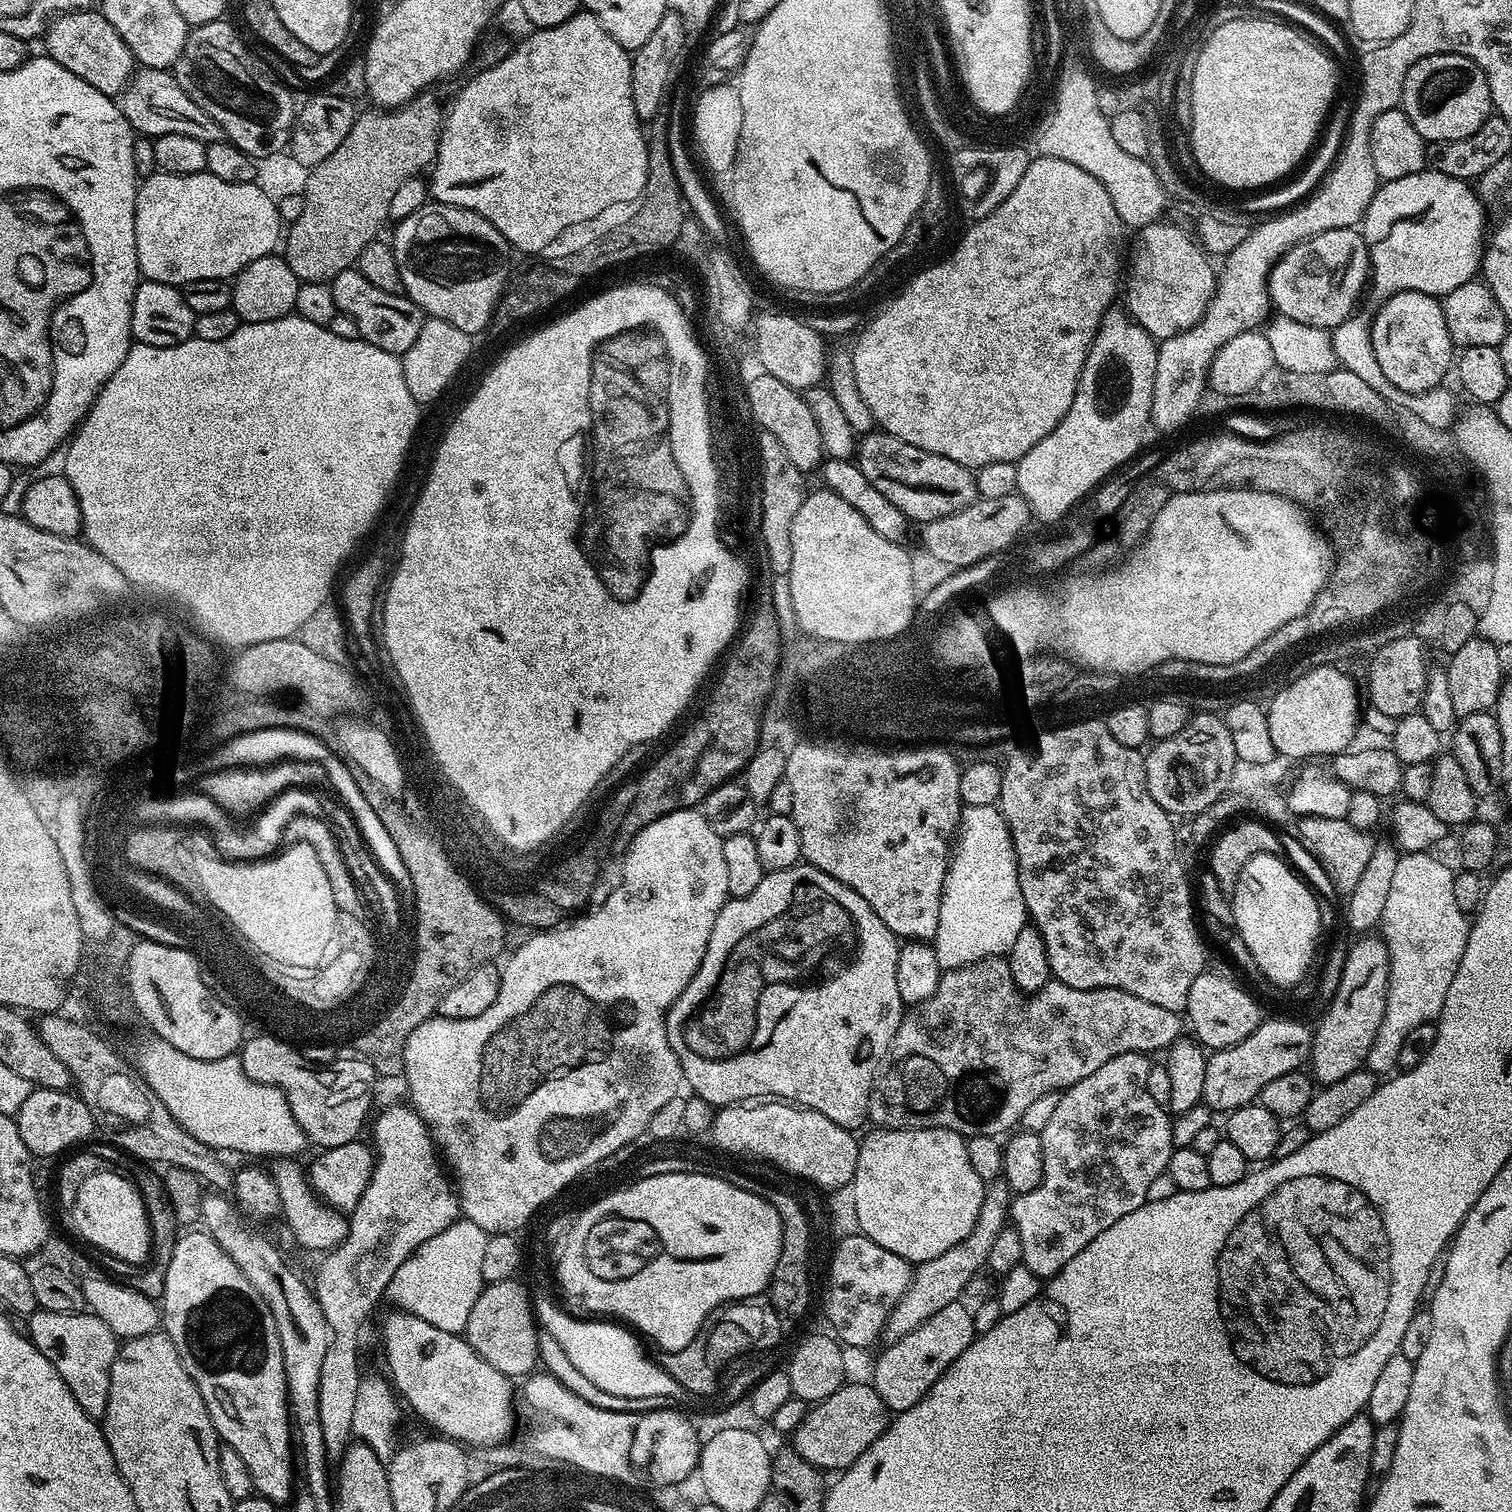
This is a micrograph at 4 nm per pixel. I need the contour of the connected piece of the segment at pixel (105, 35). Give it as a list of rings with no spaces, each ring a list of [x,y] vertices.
[[[103,11],[66,12],[57,15],[49,23],[43,37],[47,55],[54,62],[66,66],[70,74],[78,74],[82,82],[90,82],[94,90],[102,90],[102,94],[116,98],[124,91],[124,87],[137,71],[136,59],[130,54],[130,46],[122,42],[118,30],[106,22]]]

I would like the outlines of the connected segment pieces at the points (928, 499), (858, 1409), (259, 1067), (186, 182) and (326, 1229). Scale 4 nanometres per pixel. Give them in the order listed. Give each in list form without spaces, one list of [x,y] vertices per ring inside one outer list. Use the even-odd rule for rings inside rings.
[[[873,430],[859,437],[854,463],[870,486],[886,494],[886,498],[917,525],[934,522],[934,518],[946,518],[946,514],[954,514],[978,499],[973,469],[950,462],[950,458],[942,458],[942,454],[918,450],[918,446],[910,446],[902,442],[902,438],[894,438],[883,430]]]
[[[846,1382],[830,1398],[809,1407],[802,1422],[790,1433],[790,1447],[815,1468],[832,1474],[848,1468],[887,1430],[890,1423],[888,1407],[878,1398],[871,1383]]]
[[[249,1035],[239,1049],[238,1055],[248,1077],[259,1084],[274,1084],[284,1089],[298,1126],[302,1126],[313,1145],[317,1144],[317,1149],[346,1146],[346,1142],[357,1139],[372,1108],[372,1087],[378,1082],[374,1069],[364,1062],[351,1060],[337,1060],[320,1066],[324,1068],[315,1068],[312,1065],[315,1063],[287,1040],[263,1035]]]
[[[157,170],[143,177],[136,190],[134,214],[141,277],[177,286],[202,278],[235,278],[250,262],[277,251],[282,240],[277,205],[254,182],[222,182],[207,170],[181,176]]]
[[[276,1158],[270,1164],[272,1177],[278,1186],[282,1220],[285,1220],[284,1224],[292,1233],[292,1239],[296,1244],[300,1243],[312,1252],[327,1254],[348,1236],[349,1217],[330,1207],[317,1196],[311,1182],[308,1181],[307,1171],[303,1167],[300,1169],[296,1163],[297,1161],[292,1158]]]

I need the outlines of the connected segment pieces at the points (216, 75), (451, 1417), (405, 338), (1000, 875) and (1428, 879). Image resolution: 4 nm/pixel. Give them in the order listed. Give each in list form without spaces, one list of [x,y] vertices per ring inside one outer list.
[[[221,18],[214,22],[195,25],[186,38],[186,46],[182,46],[182,54],[174,65],[176,81],[222,126],[229,144],[238,146],[248,156],[260,160],[268,154],[278,154],[289,147],[292,130],[298,115],[298,104],[292,101],[288,88],[280,80],[272,77],[272,72],[244,45],[244,40],[227,24],[227,19]]]
[[[392,1310],[384,1320],[384,1360],[388,1363],[387,1375],[399,1399],[405,1405],[408,1403],[430,1427],[437,1428],[441,1437],[464,1446],[473,1444],[476,1448],[492,1448],[511,1434],[516,1424],[516,1408],[512,1405],[513,1381],[482,1359],[463,1335],[438,1330],[438,1326],[409,1312]]]
[[[355,267],[342,270],[330,281],[333,292],[333,300],[336,303],[336,311],[342,314],[350,314],[358,325],[360,339],[370,342],[387,352],[403,354],[414,346],[414,338],[418,338],[418,332],[422,330],[426,316],[420,311],[414,301],[399,292],[387,292],[378,290]]]
[[[991,804],[965,807],[960,814],[960,826],[954,837],[954,851],[948,861],[948,873],[942,886],[942,906],[938,910],[934,947],[941,969],[965,968],[979,960],[1007,957],[1018,933],[1029,920],[1022,890],[1018,886],[1016,855],[1010,830],[999,807]]]
[[[1431,851],[1403,853],[1398,867],[1394,869],[1390,895],[1386,897],[1386,910],[1382,910],[1378,925],[1384,945],[1390,954],[1390,982],[1386,994],[1386,1014],[1382,1014],[1382,1026],[1378,1026],[1378,1035],[1374,1037],[1374,1046],[1370,1046],[1366,1061],[1369,1072],[1391,1073],[1398,1065],[1402,1042],[1406,1042],[1408,1035],[1417,1026],[1431,1024],[1439,1017],[1446,1002],[1446,994],[1450,991],[1450,982],[1454,982],[1458,962],[1462,962],[1469,927],[1469,917],[1462,910],[1458,910],[1458,902],[1454,899],[1453,872],[1438,862]]]

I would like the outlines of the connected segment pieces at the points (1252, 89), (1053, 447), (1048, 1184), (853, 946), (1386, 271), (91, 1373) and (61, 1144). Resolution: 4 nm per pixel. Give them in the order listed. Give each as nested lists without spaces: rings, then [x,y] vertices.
[[[1257,18],[1248,26],[1225,22],[1223,27],[1210,32],[1197,54],[1190,129],[1192,156],[1197,166],[1224,188],[1260,190],[1283,181],[1283,176],[1294,171],[1311,150],[1336,96],[1333,57],[1291,23],[1276,23],[1280,24],[1265,24],[1262,18]]]
[[[1123,307],[1109,308],[1092,340],[1078,390],[1074,394],[1074,402],[1070,402],[1070,410],[1066,410],[1066,418],[1062,418],[1062,422],[1058,422],[1058,426],[1054,426],[1054,430],[1034,446],[1034,450],[1015,461],[1018,470],[1016,492],[1028,503],[1029,513],[1035,519],[1037,516],[1040,520],[1063,521],[1097,485],[1123,469],[1141,451],[1144,427],[1149,427],[1152,415],[1157,351],[1157,341]]]
[[[1143,1052],[1118,1054],[1114,1058],[1110,1058],[1110,1062],[1106,1062],[1106,1066],[1094,1070],[1094,1074],[1082,1078],[1082,1082],[1078,1082],[1060,1092],[1060,1101],[1058,1107],[1054,1110],[1054,1115],[1050,1117],[1050,1122],[1046,1122],[1044,1129],[1039,1132],[1040,1141],[1042,1142],[1042,1166],[1044,1167],[1042,1182],[1038,1186],[1034,1186],[1034,1190],[1019,1193],[1010,1204],[1011,1227],[1016,1229],[1018,1238],[1022,1238],[1022,1263],[1035,1276],[1051,1278],[1058,1275],[1062,1270],[1062,1266],[1066,1266],[1066,1262],[1070,1262],[1070,1258],[1074,1258],[1074,1254],[1078,1254],[1078,1250],[1086,1250],[1086,1246],[1090,1246],[1090,1242],[1094,1242],[1094,1238],[1098,1238],[1098,1234],[1102,1234],[1102,1230],[1114,1226],[1114,1222],[1118,1222],[1118,1218],[1126,1218],[1126,1214],[1130,1214],[1130,1210],[1138,1210],[1138,1206],[1148,1203],[1150,1186],[1153,1184],[1154,1178],[1167,1173],[1170,1154],[1174,1147],[1172,1143],[1172,1120],[1166,1108],[1150,1098],[1146,1086],[1149,1067],[1149,1057]]]
[[[801,862],[783,868],[777,872],[765,871],[762,882],[754,886],[746,898],[730,898],[718,910],[718,918],[714,918],[714,930],[710,930],[710,942],[706,946],[706,954],[686,990],[678,994],[678,998],[670,1006],[666,1034],[670,1046],[680,1063],[683,1079],[692,1087],[691,1091],[713,1106],[727,1106],[751,1101],[753,1098],[775,1098],[801,1108],[809,1108],[849,1130],[856,1130],[860,1123],[868,1120],[868,1103],[870,1090],[880,1069],[880,1063],[888,1053],[890,1042],[898,1030],[900,1021],[906,1015],[906,1005],[898,994],[898,954],[900,944],[890,929],[866,906],[866,898],[858,898],[854,890],[850,890],[842,882],[830,878],[822,870],[813,868],[807,862]]]
[[[1425,170],[1406,178],[1383,181],[1376,189],[1362,221],[1362,235],[1368,247],[1370,284],[1376,287],[1380,298],[1399,292],[1421,292],[1442,298],[1450,290],[1458,290],[1458,286],[1470,282],[1480,272],[1480,258],[1484,255],[1486,243],[1485,205],[1479,195],[1468,188],[1471,187],[1467,180],[1446,178],[1446,174]]]
[[[37,1310],[27,1317],[27,1322],[28,1339],[62,1374],[62,1382],[70,1386],[70,1394],[74,1394],[78,1406],[88,1416],[102,1418],[110,1398],[110,1370],[118,1347],[118,1338],[110,1326],[87,1310],[74,1314]]]
[[[33,1087],[30,1098],[22,1102],[22,1110],[16,1112],[14,1119],[18,1126],[18,1134],[22,1134],[22,1142],[26,1142],[28,1151],[36,1158],[50,1158],[46,1156],[56,1156],[64,1151],[67,1153],[76,1146],[71,1144],[86,1139],[94,1132],[91,1112],[86,1102],[71,1091],[58,1088]]]

